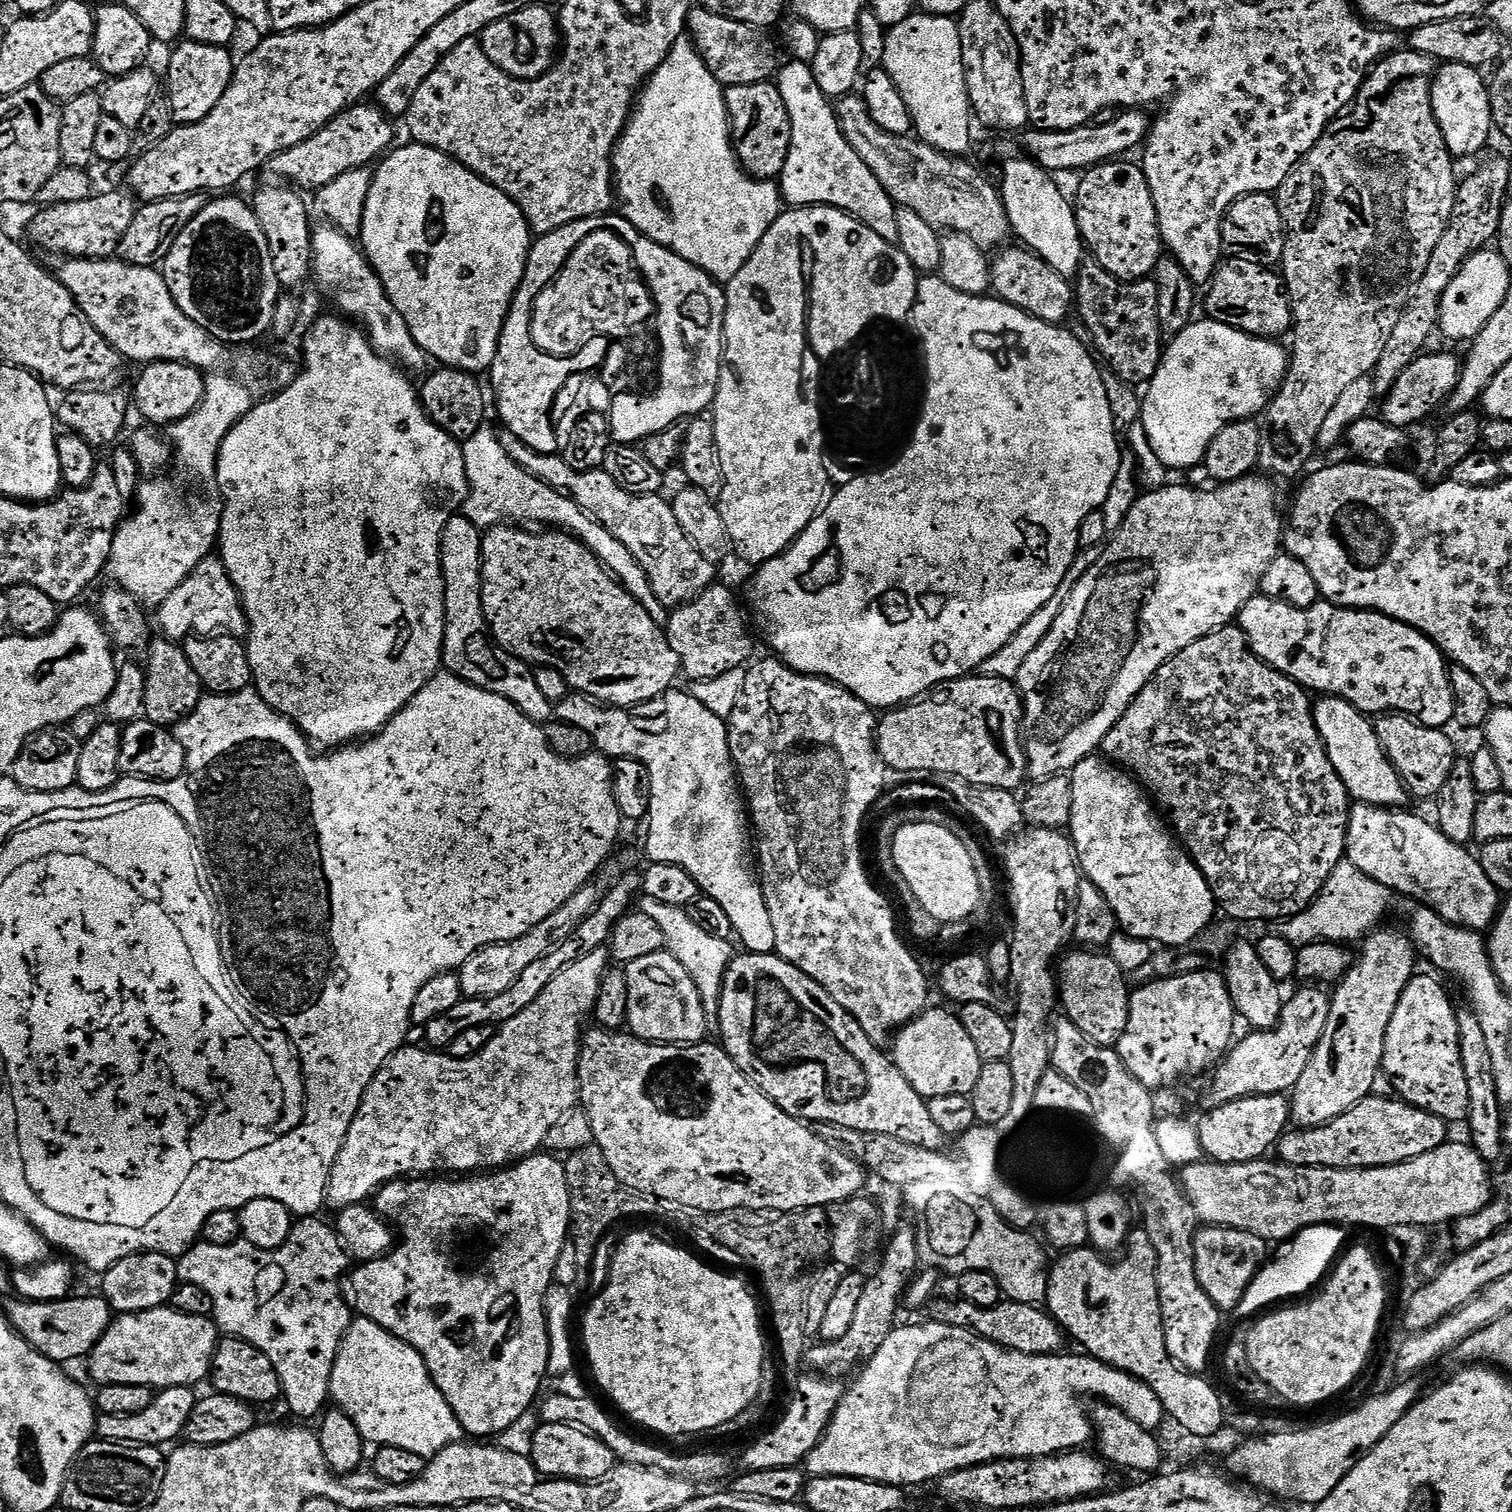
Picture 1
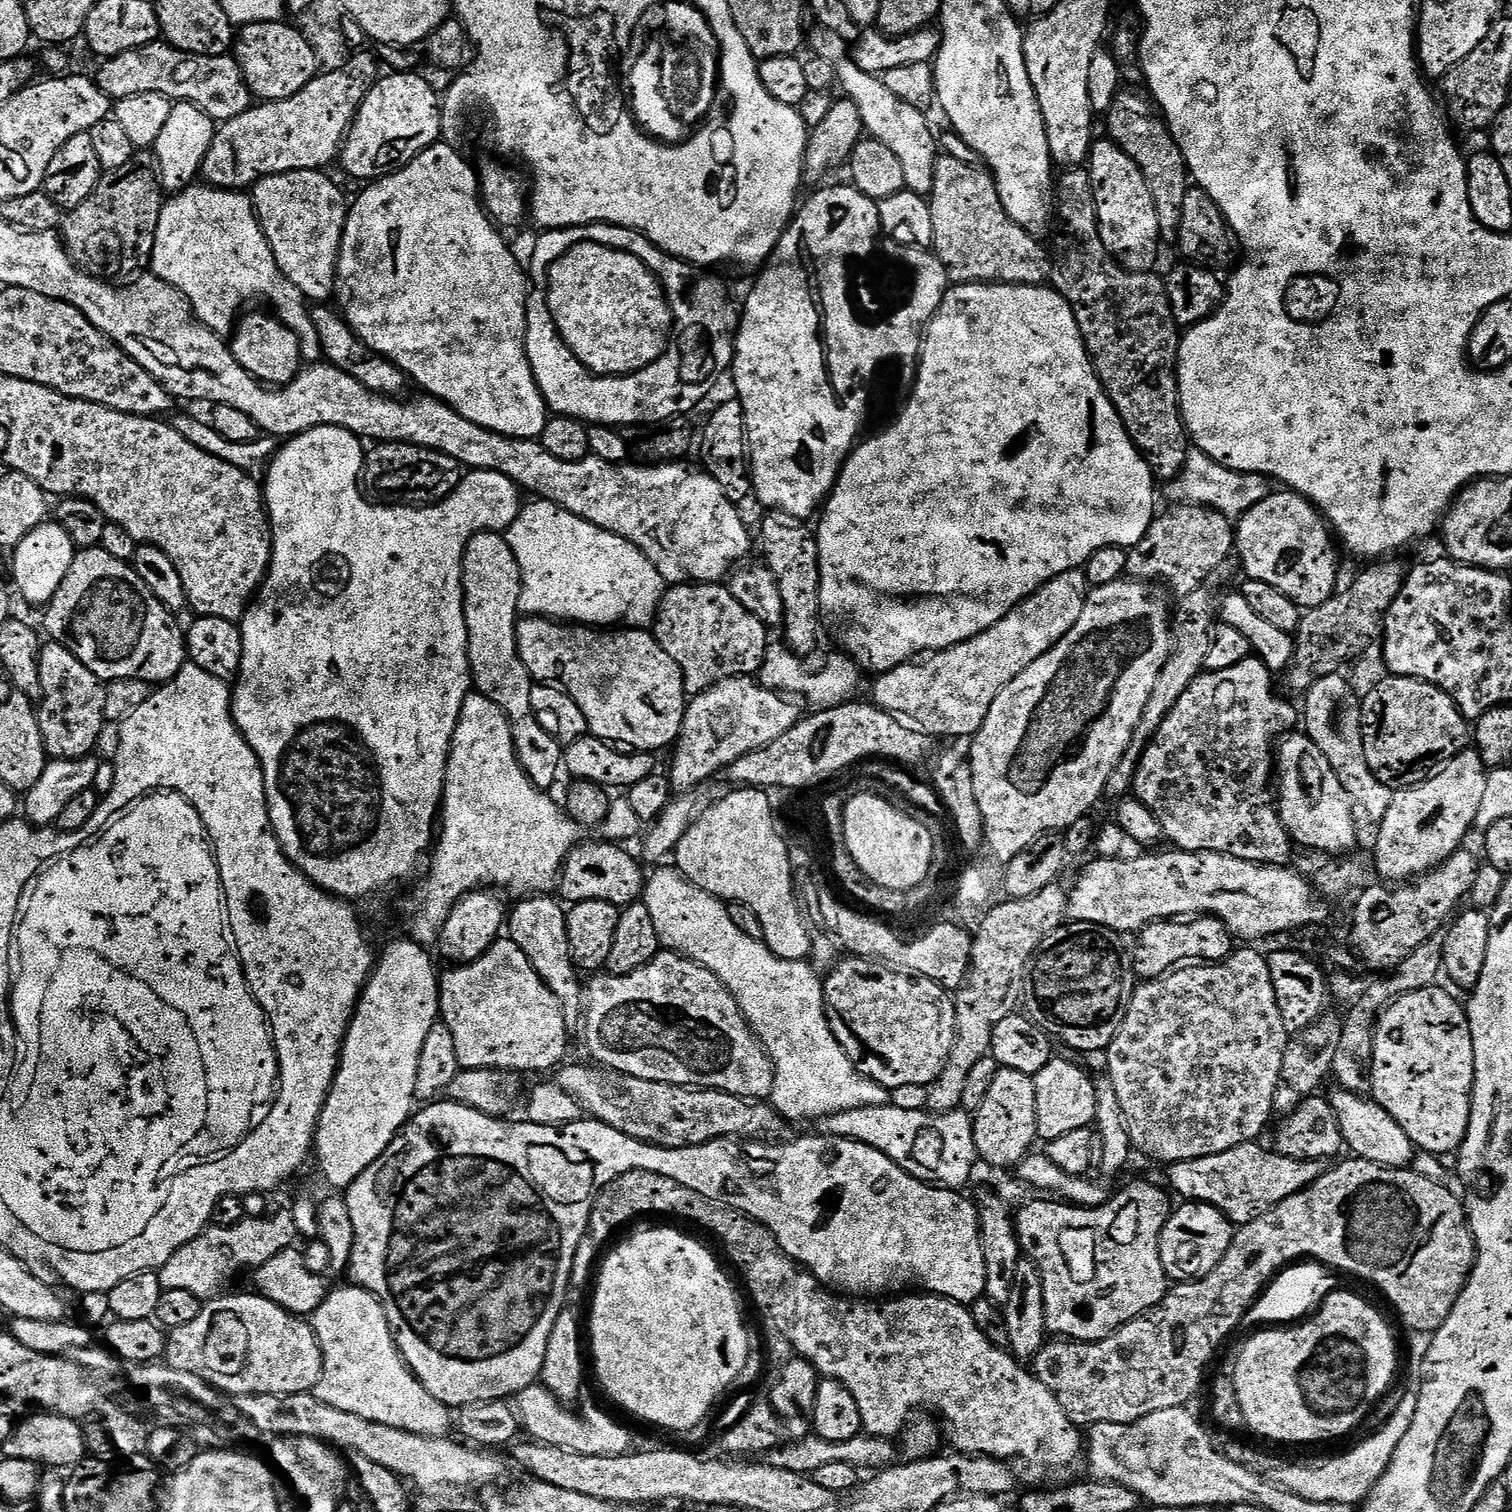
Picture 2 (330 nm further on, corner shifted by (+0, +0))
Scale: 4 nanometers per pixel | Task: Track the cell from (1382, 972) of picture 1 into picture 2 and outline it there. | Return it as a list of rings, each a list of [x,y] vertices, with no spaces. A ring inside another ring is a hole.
[[[1465,750],[1429,780],[1413,788],[1397,789],[1386,816],[1379,820],[1380,833],[1374,849],[1375,871],[1393,876],[1393,881],[1423,877],[1425,873],[1442,866],[1462,848],[1468,831],[1473,831],[1478,818],[1478,806],[1486,795],[1489,769],[1476,750]]]

